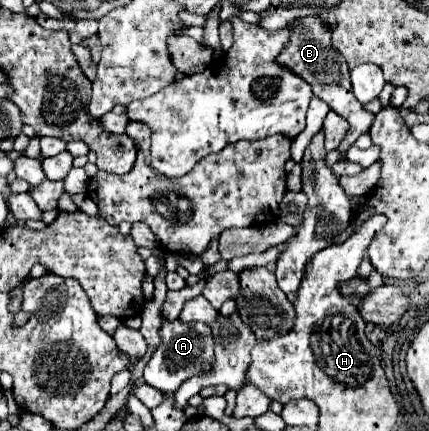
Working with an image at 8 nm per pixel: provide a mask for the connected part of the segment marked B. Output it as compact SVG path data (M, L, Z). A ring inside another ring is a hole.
M305 16L305 18L295 20L289 28L291 28L291 38L283 46L283 50L281 50L281 54L277 56L275 62L285 66L285 68L289 68L297 76L301 76L307 84L311 84L313 94L317 98L321 98L323 102L327 102L333 112L337 112L339 116L343 116L349 122L349 130L345 134L345 142L341 142L339 148L337 148L341 152L341 160L345 160L347 159L347 150L353 146L353 140L357 140L361 134L369 132L371 118L375 118L375 114L365 112L363 106L359 102L355 102L355 96L351 94L351 80L349 80L347 62L333 48L331 30L327 28L327 24L321 22L319 16Z

